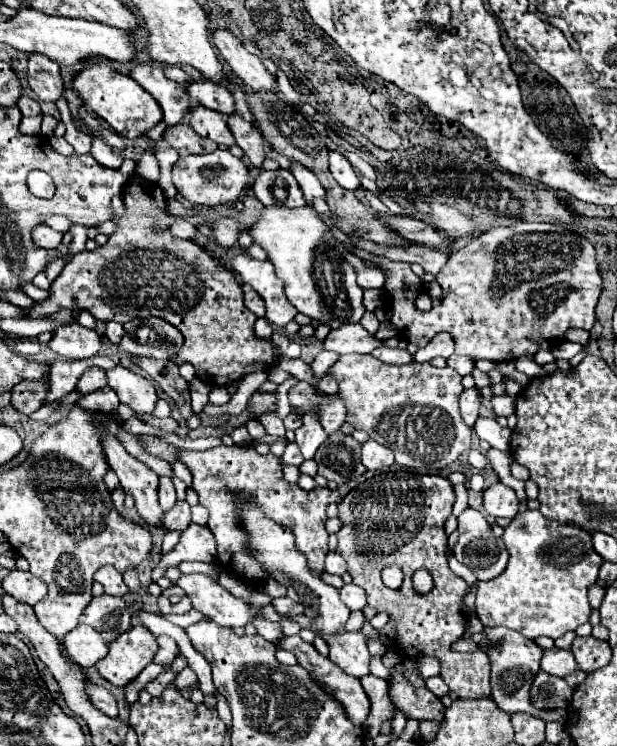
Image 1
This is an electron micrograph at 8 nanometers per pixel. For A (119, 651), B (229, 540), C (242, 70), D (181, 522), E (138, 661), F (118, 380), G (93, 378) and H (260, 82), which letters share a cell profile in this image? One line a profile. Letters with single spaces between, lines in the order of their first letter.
A E
B
C H
D
F
G

